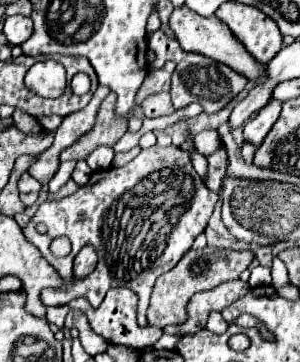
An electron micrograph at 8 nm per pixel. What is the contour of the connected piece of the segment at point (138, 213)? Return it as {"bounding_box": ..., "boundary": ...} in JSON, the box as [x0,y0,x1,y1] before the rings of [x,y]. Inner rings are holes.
{"bounding_box":[22,145,218,327],"boundary":[[[154,145],[150,149],[144,149],[144,151],[140,151],[140,155],[136,159],[132,159],[124,167],[108,167],[104,171],[92,173],[90,181],[84,187],[80,187],[74,195],[68,195],[60,201],[44,201],[40,205],[38,213],[22,229],[24,237],[32,245],[36,245],[40,249],[40,253],[44,255],[44,253],[50,253],[50,243],[56,237],[66,235],[72,241],[72,251],[68,257],[44,255],[44,259],[58,271],[58,275],[64,281],[62,281],[62,287],[42,289],[42,293],[40,293],[42,305],[46,305],[46,307],[66,305],[76,297],[86,297],[92,307],[98,307],[102,303],[108,287],[128,287],[138,295],[138,323],[140,323],[140,327],[146,327],[148,325],[146,309],[148,309],[148,299],[150,299],[156,277],[170,271],[182,259],[182,255],[192,247],[196,235],[200,235],[206,229],[206,223],[212,215],[216,201],[218,201],[218,193],[210,191],[204,185],[202,177],[194,171],[188,153],[174,145],[168,145],[168,147]],[[38,223],[44,223],[48,227],[46,235],[40,235],[36,231]],[[84,245],[92,245],[98,251],[98,265],[86,279],[74,281],[72,261],[74,261],[76,253],[80,251],[80,247],[84,247]]]}

